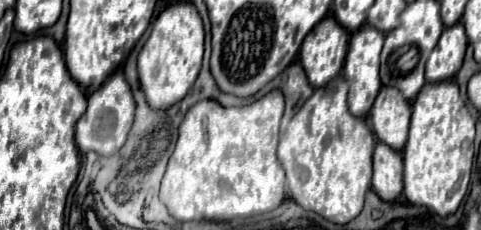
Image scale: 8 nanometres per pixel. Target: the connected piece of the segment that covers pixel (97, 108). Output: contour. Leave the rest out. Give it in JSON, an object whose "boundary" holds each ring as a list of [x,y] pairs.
{"boundary":[[[117,70],[115,74],[111,74],[107,78],[107,82],[99,90],[95,90],[89,96],[87,112],[79,118],[77,128],[75,128],[75,142],[77,142],[79,150],[81,152],[93,150],[101,156],[113,156],[115,152],[119,152],[119,148],[125,144],[127,134],[131,130],[133,112],[135,112],[135,102],[133,102],[131,88],[127,86],[123,72]]]}

